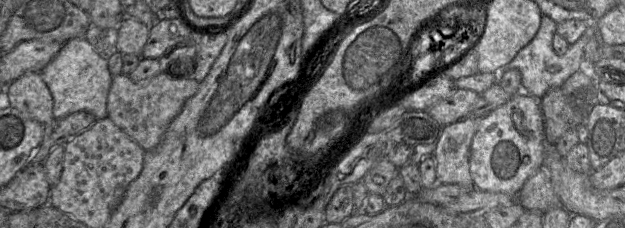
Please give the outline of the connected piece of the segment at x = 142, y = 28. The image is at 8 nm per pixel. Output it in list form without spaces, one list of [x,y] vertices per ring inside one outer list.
[[[124,17],[115,31],[115,47],[122,54],[142,57],[142,50],[148,40],[150,28],[141,21]]]

